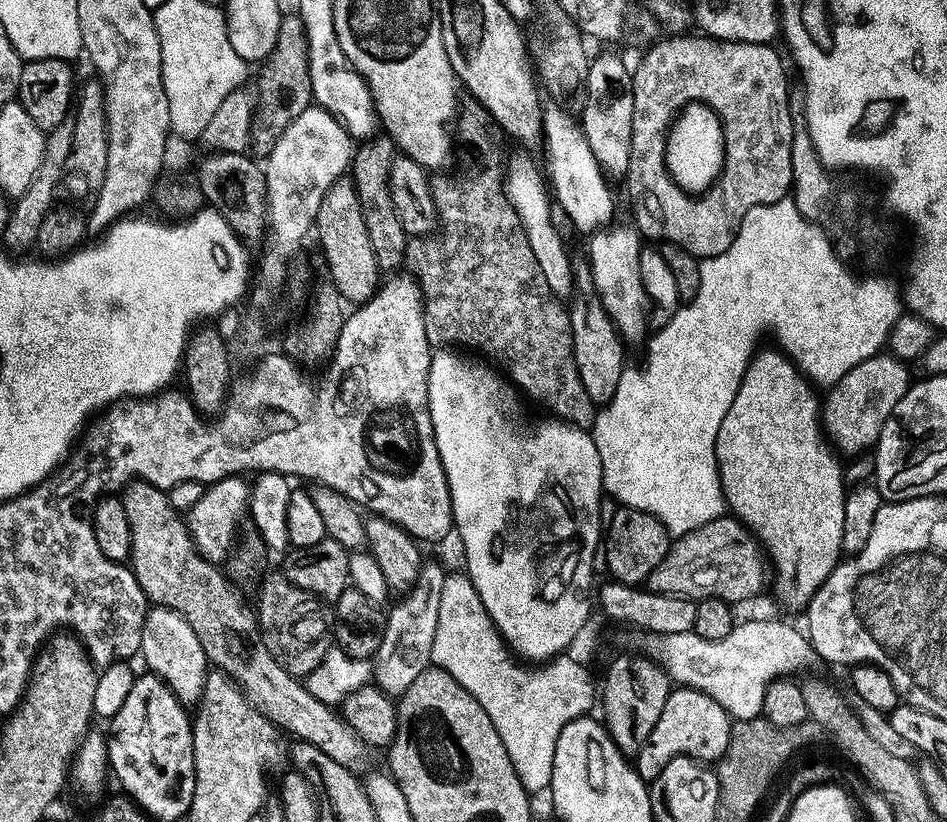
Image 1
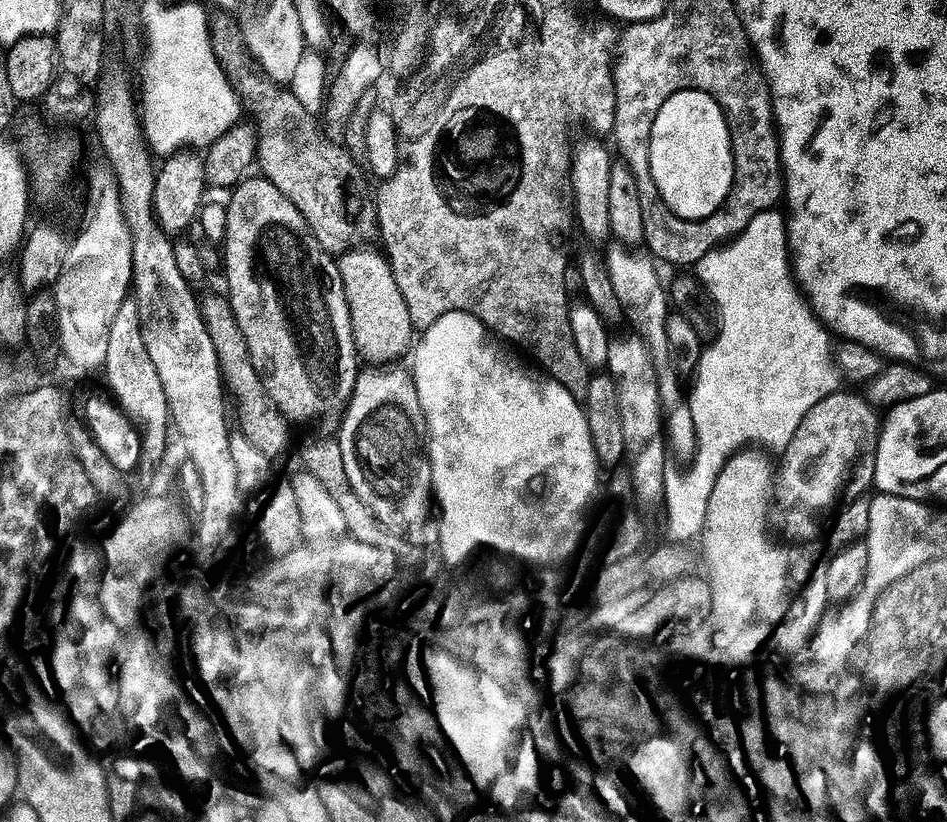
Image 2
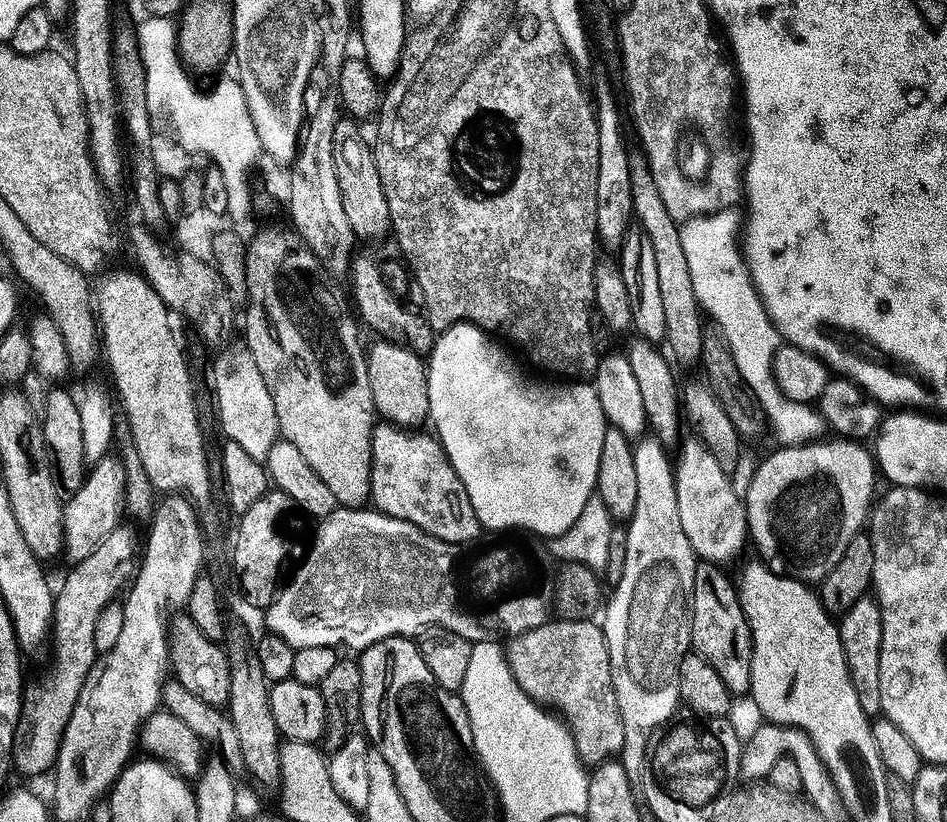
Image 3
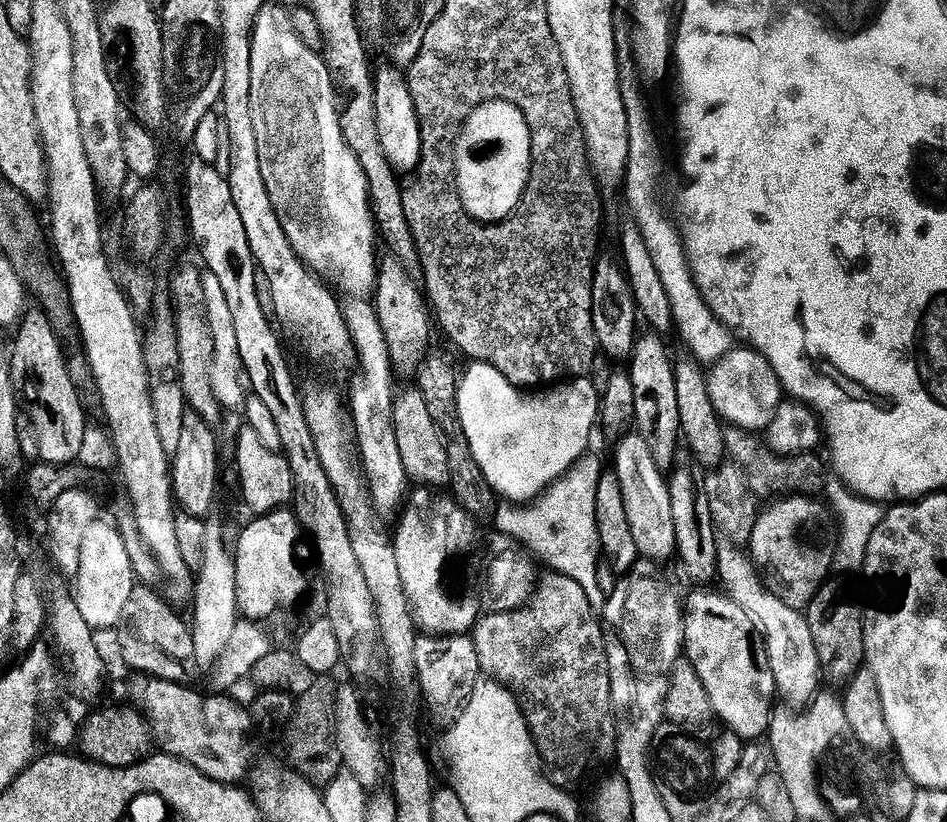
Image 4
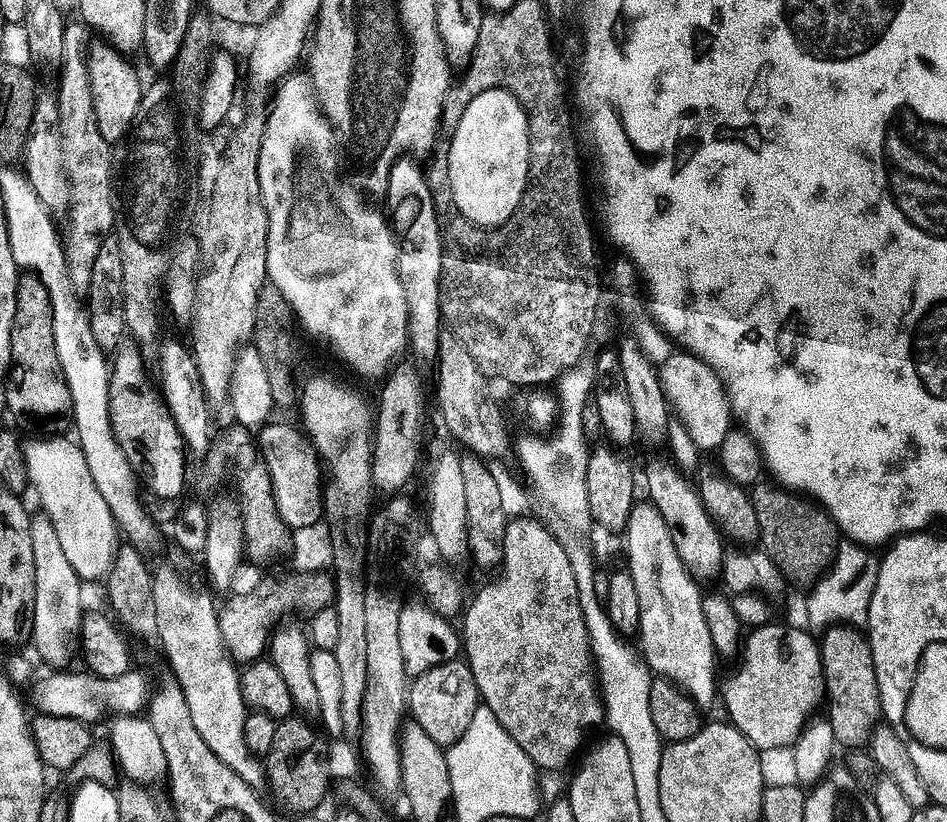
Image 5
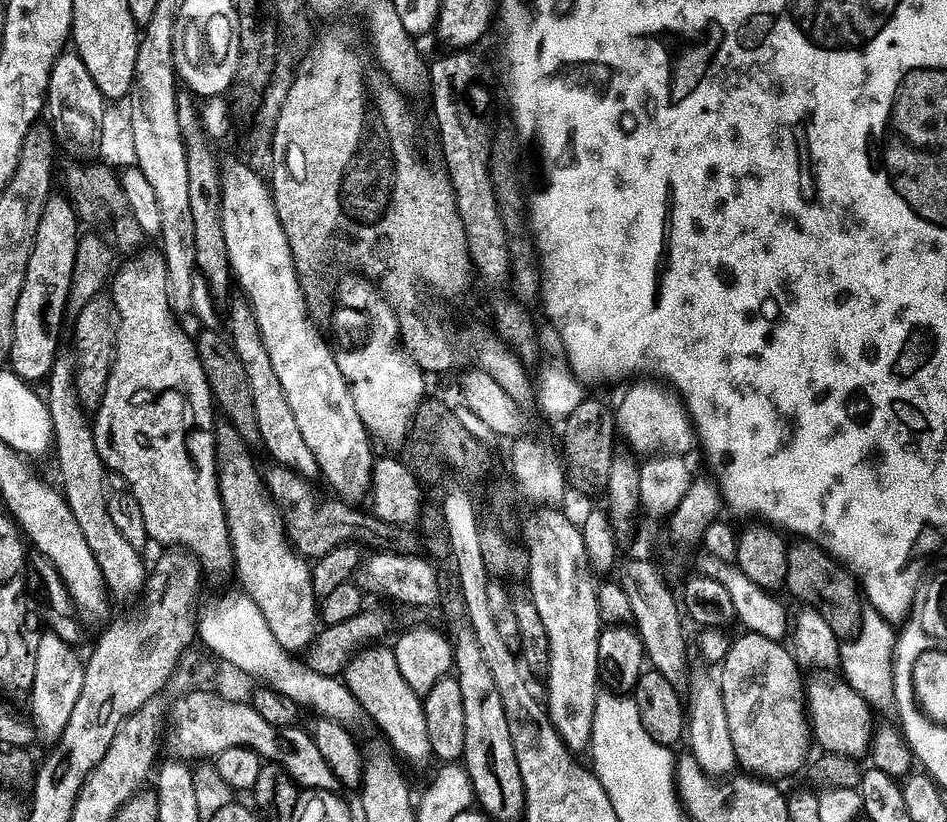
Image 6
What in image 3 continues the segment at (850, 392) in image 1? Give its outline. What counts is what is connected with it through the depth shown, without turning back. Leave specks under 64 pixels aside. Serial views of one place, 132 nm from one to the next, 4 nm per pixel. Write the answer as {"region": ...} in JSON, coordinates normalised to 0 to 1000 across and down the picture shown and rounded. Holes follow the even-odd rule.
{"region":[[[888,533],[867,534],[865,538],[854,538],[851,540],[838,540],[835,543],[820,544],[820,550],[816,555],[811,555],[803,564],[803,571],[794,579],[794,585],[790,589],[790,601],[788,599],[788,612],[790,619],[790,651],[793,661],[798,661],[798,667],[803,670],[801,680],[810,687],[812,695],[817,700],[828,701],[830,704],[844,706],[846,709],[854,713],[865,712],[873,701],[882,693],[882,690],[889,684],[893,675],[893,669],[902,655],[913,646],[914,639],[919,633],[919,624],[923,618],[923,605],[925,599],[925,579],[927,584],[927,566],[923,558],[922,551],[917,550],[911,539],[903,535]]]}

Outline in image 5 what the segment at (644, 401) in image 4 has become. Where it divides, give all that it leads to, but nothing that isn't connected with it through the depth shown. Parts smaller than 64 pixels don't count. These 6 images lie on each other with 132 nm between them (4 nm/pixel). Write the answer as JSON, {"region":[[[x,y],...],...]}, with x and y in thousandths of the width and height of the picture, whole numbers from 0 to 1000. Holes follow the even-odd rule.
{"region":[[[710,562],[688,564],[684,569],[683,607],[699,625],[699,630],[712,655],[716,679],[720,679],[731,704],[736,708],[759,707],[763,702],[767,659],[752,634],[752,627],[746,620],[732,585],[719,575]]]}

